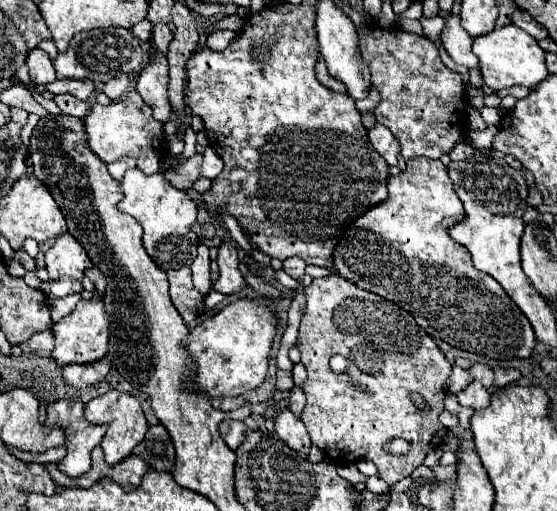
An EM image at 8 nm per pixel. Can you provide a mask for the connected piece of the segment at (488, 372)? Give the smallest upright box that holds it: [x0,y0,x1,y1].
[469,364,493,388]

